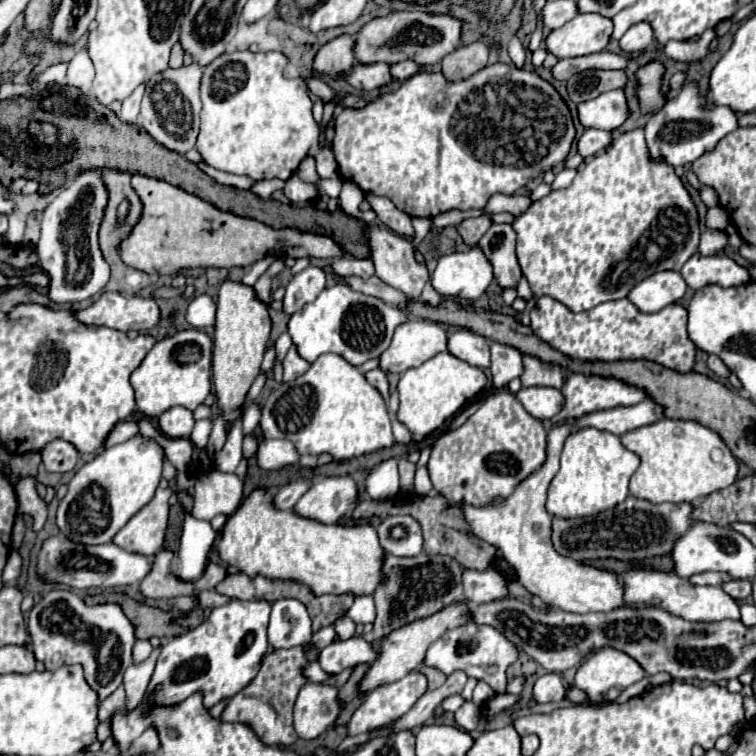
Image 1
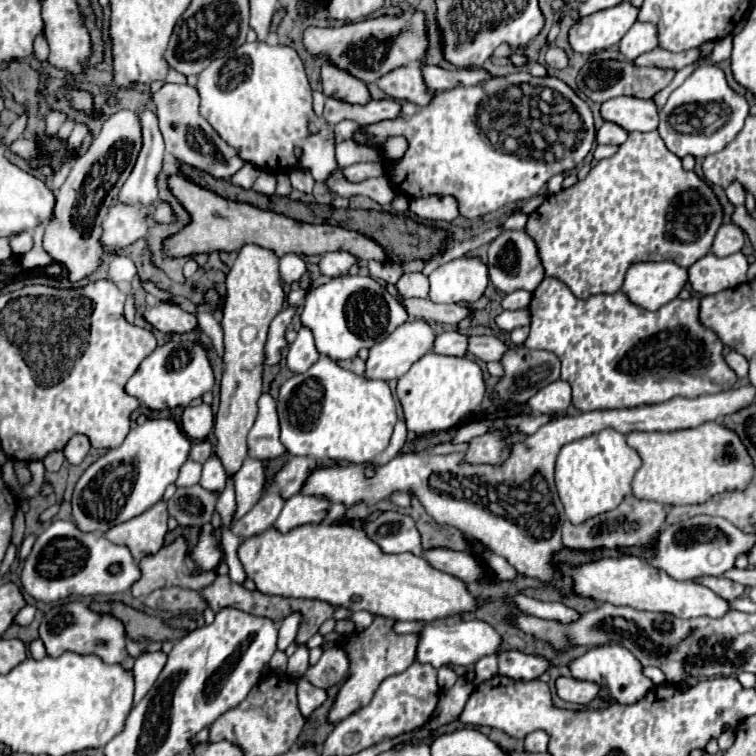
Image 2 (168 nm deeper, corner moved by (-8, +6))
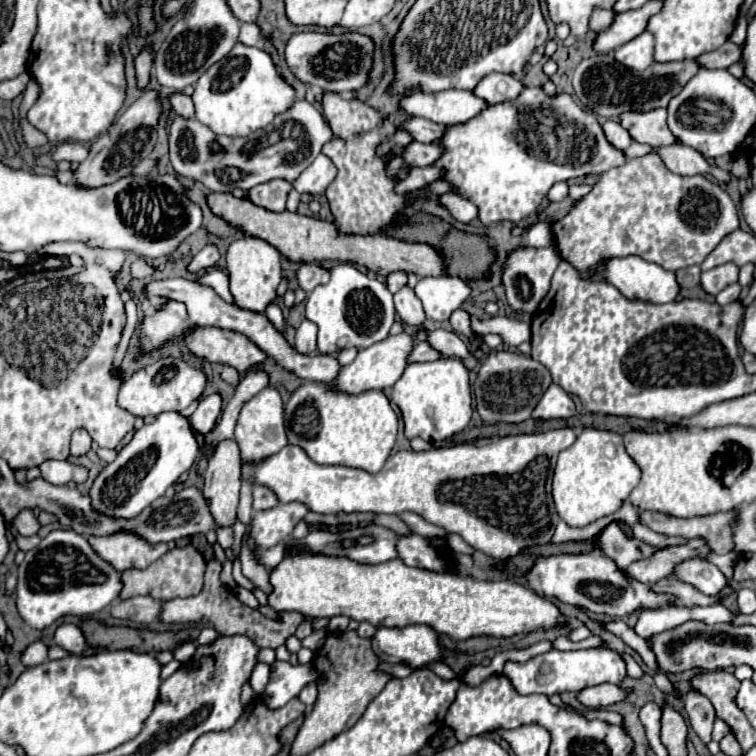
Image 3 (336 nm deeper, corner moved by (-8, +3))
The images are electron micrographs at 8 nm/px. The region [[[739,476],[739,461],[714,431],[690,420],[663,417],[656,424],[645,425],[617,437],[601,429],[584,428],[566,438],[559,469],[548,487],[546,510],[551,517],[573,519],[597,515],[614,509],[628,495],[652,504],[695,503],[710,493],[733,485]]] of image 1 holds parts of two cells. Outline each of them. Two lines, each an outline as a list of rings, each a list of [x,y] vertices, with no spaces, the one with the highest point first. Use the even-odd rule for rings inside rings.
[[[663,417],[656,424],[645,425],[628,431],[620,437],[620,442],[628,451],[640,458],[640,465],[630,478],[629,494],[652,504],[659,503],[695,503],[710,493],[720,491],[733,485],[739,476],[739,461],[728,446],[714,431],[690,420],[674,420]]]
[[[584,428],[566,438],[559,469],[548,487],[546,510],[551,517],[573,519],[597,515],[614,509],[629,495],[630,478],[640,458],[628,451],[620,437],[601,429]]]

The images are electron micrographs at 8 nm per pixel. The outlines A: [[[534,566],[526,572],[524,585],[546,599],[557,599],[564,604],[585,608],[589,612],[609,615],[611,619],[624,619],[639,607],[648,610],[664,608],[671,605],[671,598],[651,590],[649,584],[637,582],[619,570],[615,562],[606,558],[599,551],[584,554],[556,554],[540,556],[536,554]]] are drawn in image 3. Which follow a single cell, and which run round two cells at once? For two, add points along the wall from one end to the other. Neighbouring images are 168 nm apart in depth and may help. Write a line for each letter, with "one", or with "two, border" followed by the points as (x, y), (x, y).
A: one

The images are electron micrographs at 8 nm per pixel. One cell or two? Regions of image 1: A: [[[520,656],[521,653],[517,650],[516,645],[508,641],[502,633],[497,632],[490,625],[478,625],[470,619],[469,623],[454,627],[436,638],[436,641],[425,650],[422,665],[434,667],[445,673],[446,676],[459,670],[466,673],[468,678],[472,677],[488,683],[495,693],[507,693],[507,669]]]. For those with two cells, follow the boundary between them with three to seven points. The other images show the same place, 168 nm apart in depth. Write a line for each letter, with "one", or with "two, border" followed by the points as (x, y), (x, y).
A: one

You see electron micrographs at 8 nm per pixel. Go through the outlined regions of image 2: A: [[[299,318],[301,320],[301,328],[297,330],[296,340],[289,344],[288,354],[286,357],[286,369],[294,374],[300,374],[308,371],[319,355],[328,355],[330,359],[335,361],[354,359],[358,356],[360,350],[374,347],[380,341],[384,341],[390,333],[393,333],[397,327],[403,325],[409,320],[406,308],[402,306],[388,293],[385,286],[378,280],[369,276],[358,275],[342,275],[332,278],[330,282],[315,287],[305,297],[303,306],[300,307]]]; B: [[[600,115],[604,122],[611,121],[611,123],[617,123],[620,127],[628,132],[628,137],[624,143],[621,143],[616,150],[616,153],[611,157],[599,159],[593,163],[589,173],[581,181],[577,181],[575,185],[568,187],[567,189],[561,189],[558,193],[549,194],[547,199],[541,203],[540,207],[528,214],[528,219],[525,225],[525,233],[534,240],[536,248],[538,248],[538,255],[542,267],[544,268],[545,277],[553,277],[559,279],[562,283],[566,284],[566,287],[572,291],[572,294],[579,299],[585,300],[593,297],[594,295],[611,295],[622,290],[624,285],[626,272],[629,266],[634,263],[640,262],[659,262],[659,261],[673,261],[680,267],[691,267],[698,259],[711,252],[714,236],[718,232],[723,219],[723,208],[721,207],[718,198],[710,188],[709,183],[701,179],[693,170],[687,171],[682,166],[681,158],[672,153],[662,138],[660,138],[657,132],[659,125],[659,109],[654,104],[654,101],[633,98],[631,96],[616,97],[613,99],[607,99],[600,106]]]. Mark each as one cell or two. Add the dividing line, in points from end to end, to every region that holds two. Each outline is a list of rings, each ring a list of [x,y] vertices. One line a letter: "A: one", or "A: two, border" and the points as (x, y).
A: two, border (301, 326), (305, 326), (312, 333), (314, 346), (321, 354)
B: two, border (656, 130), (633, 130), (628, 132)

